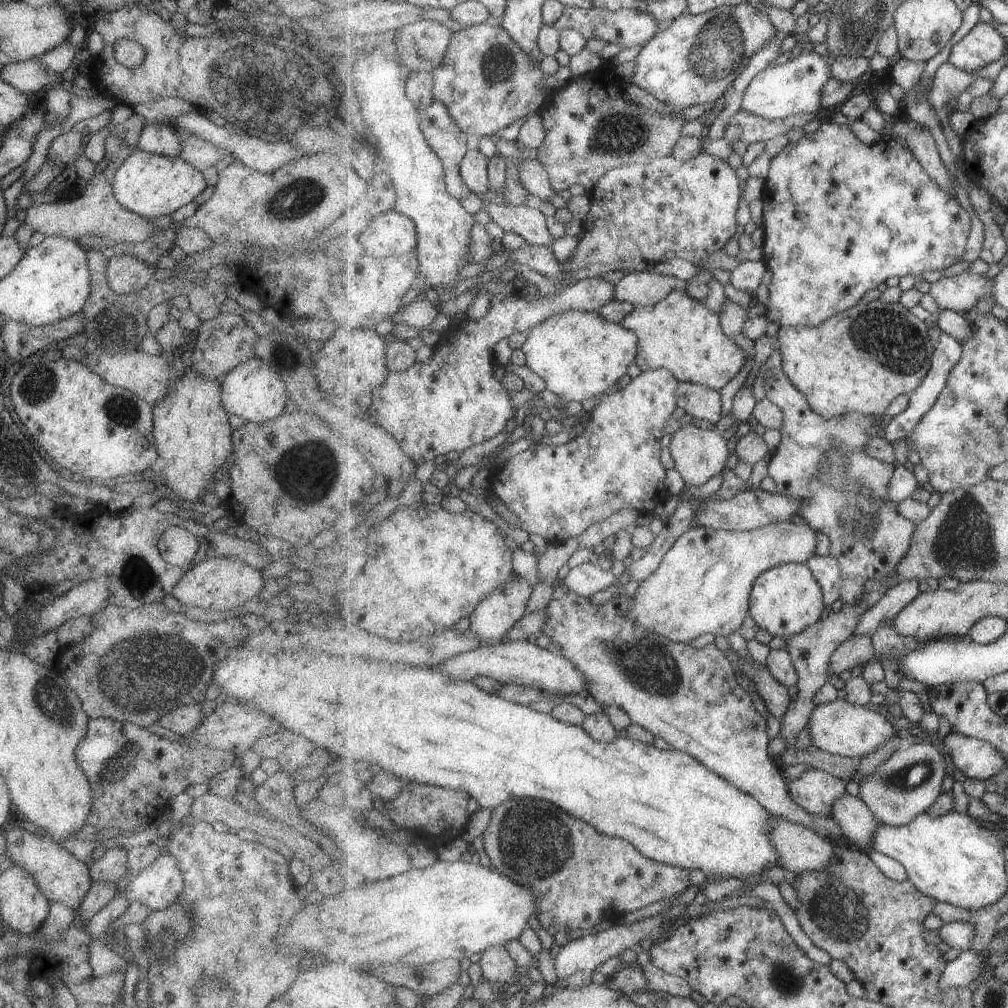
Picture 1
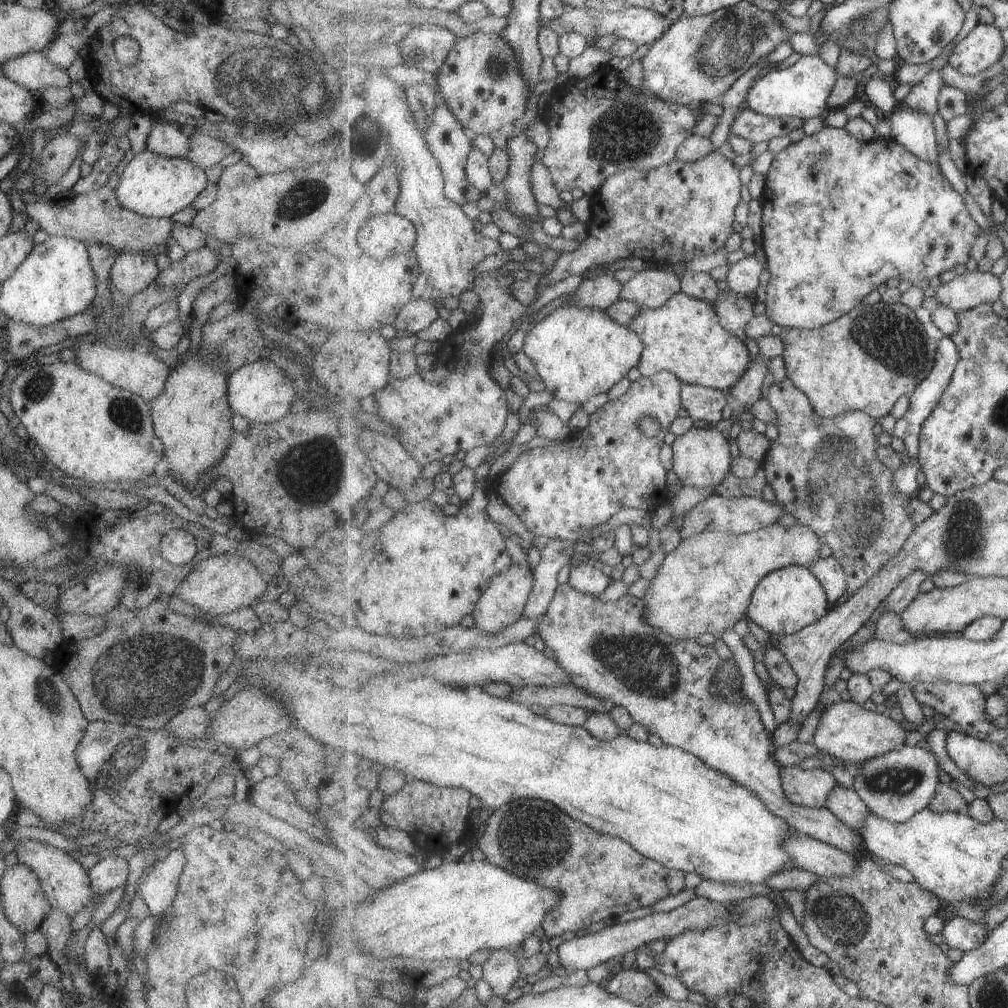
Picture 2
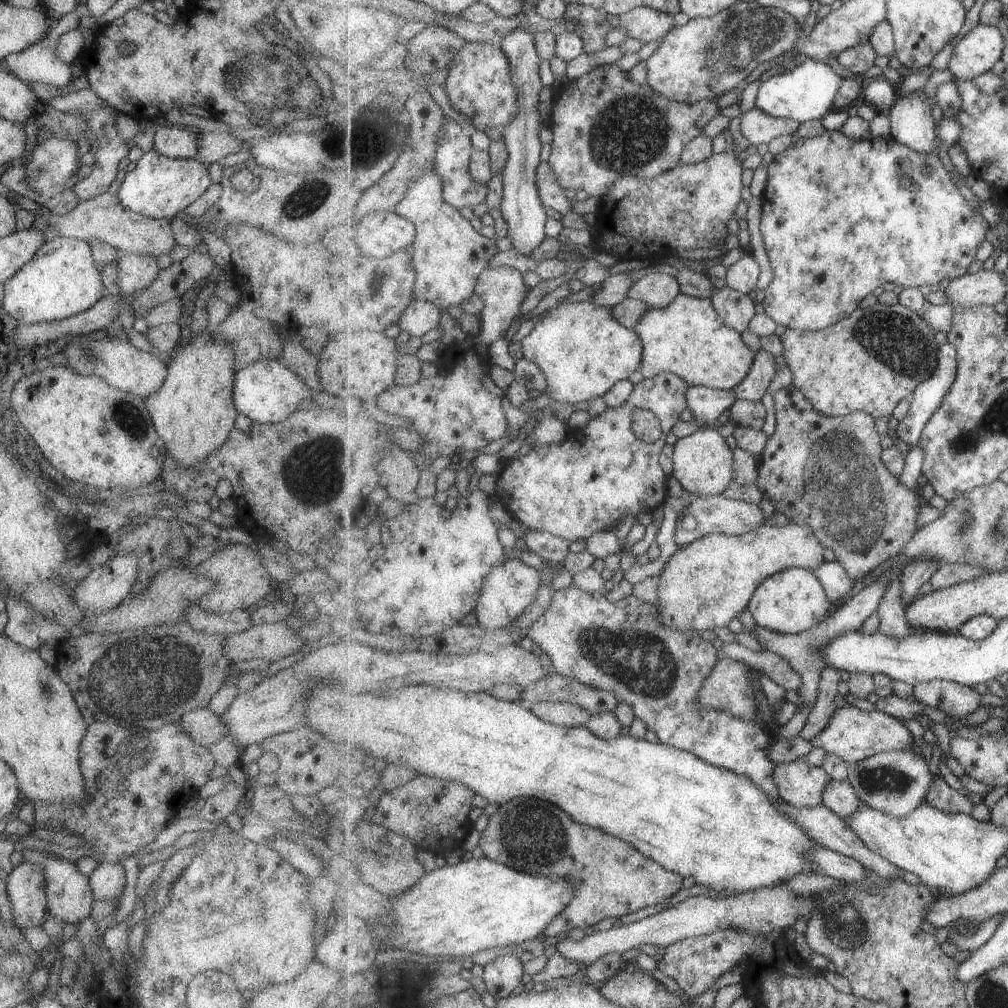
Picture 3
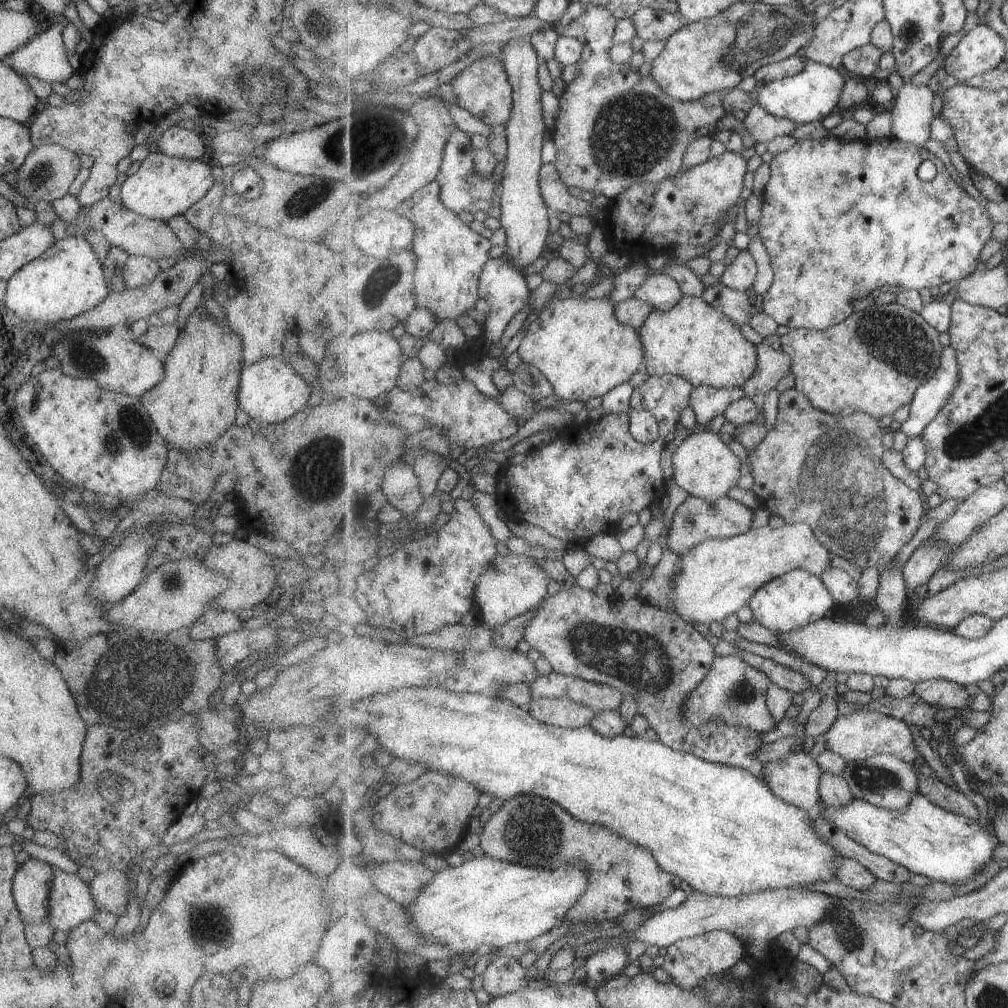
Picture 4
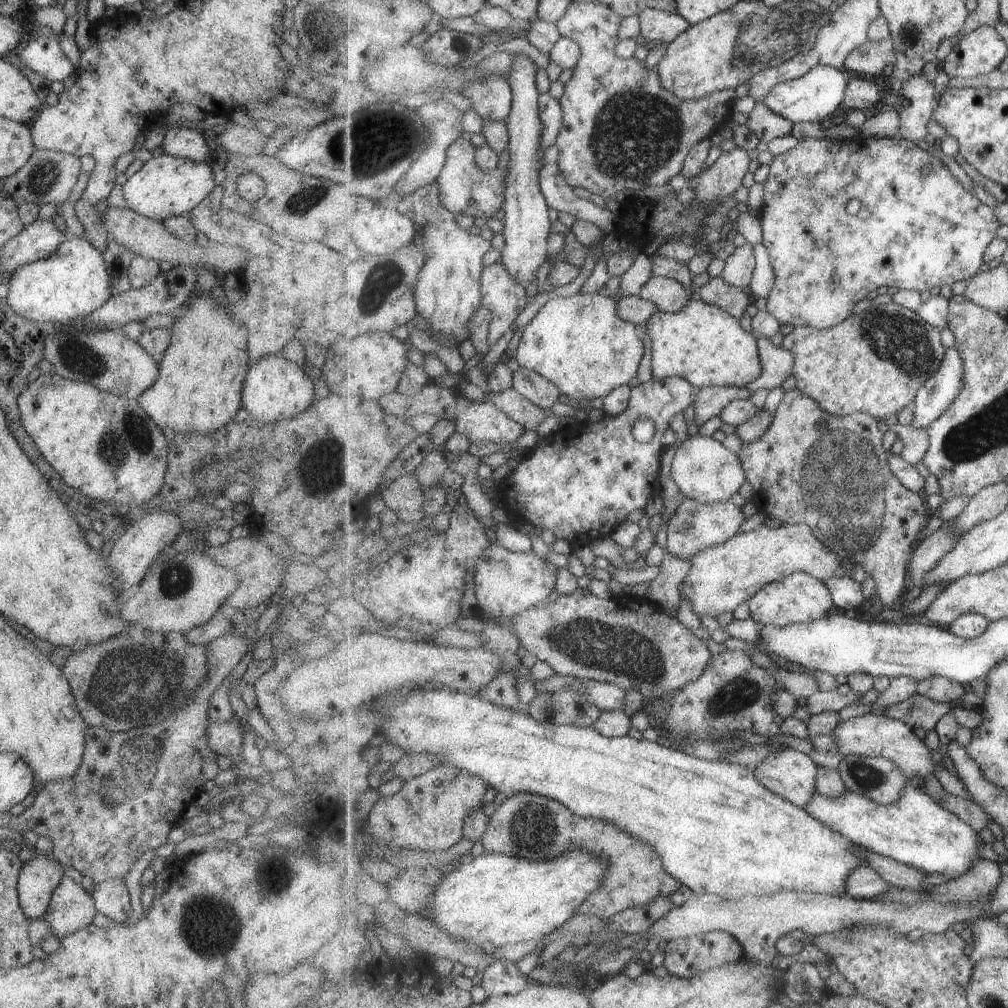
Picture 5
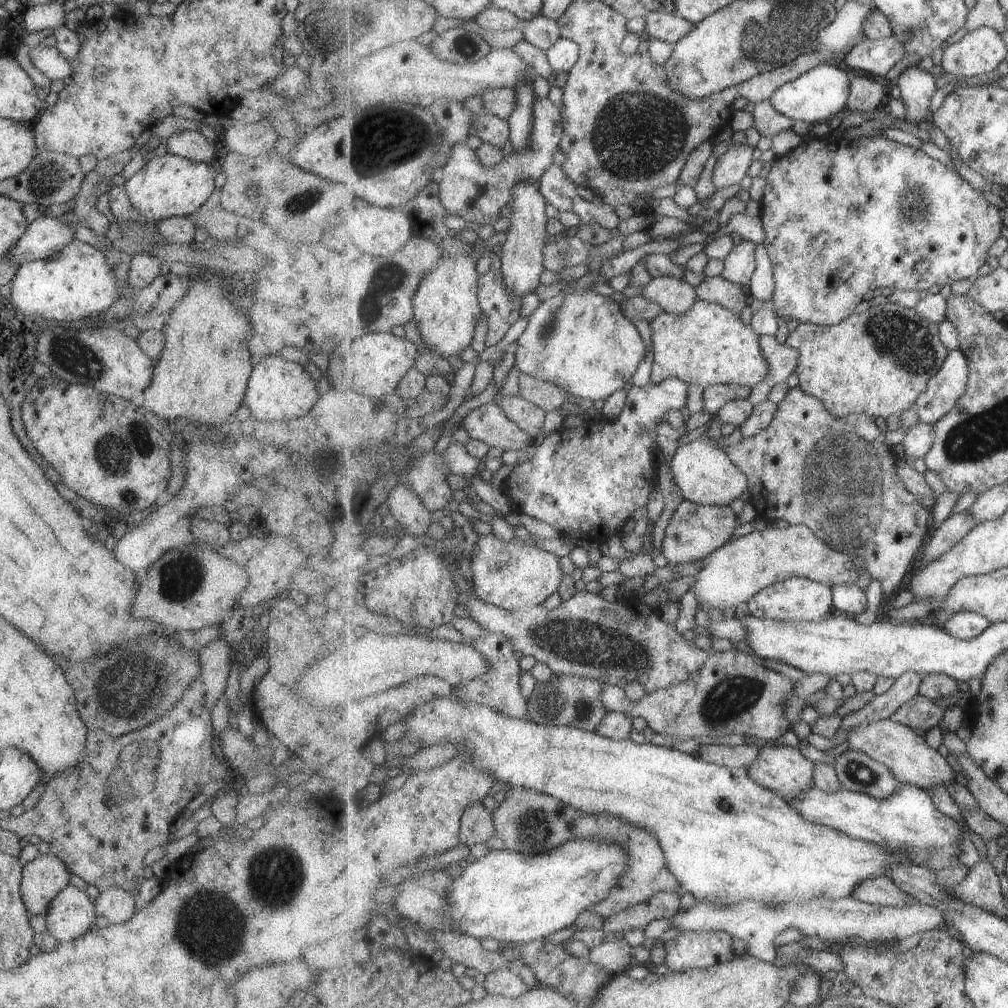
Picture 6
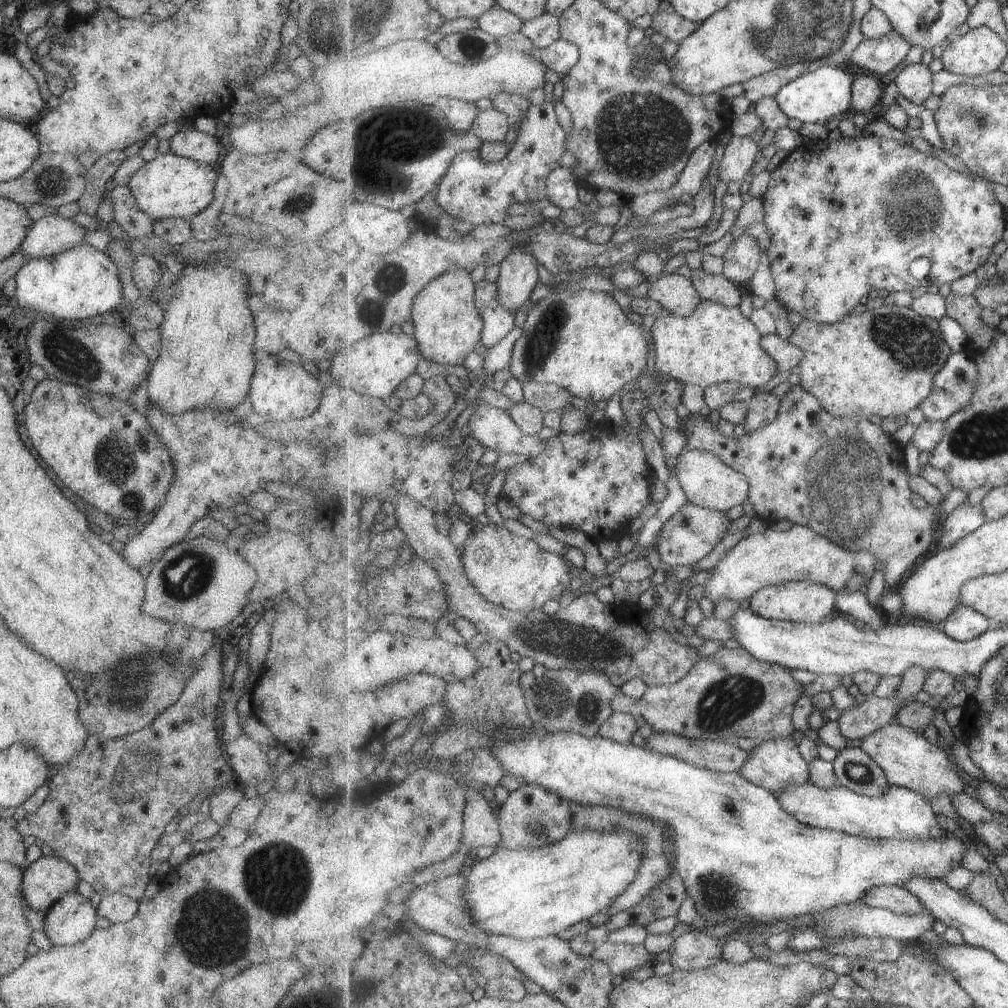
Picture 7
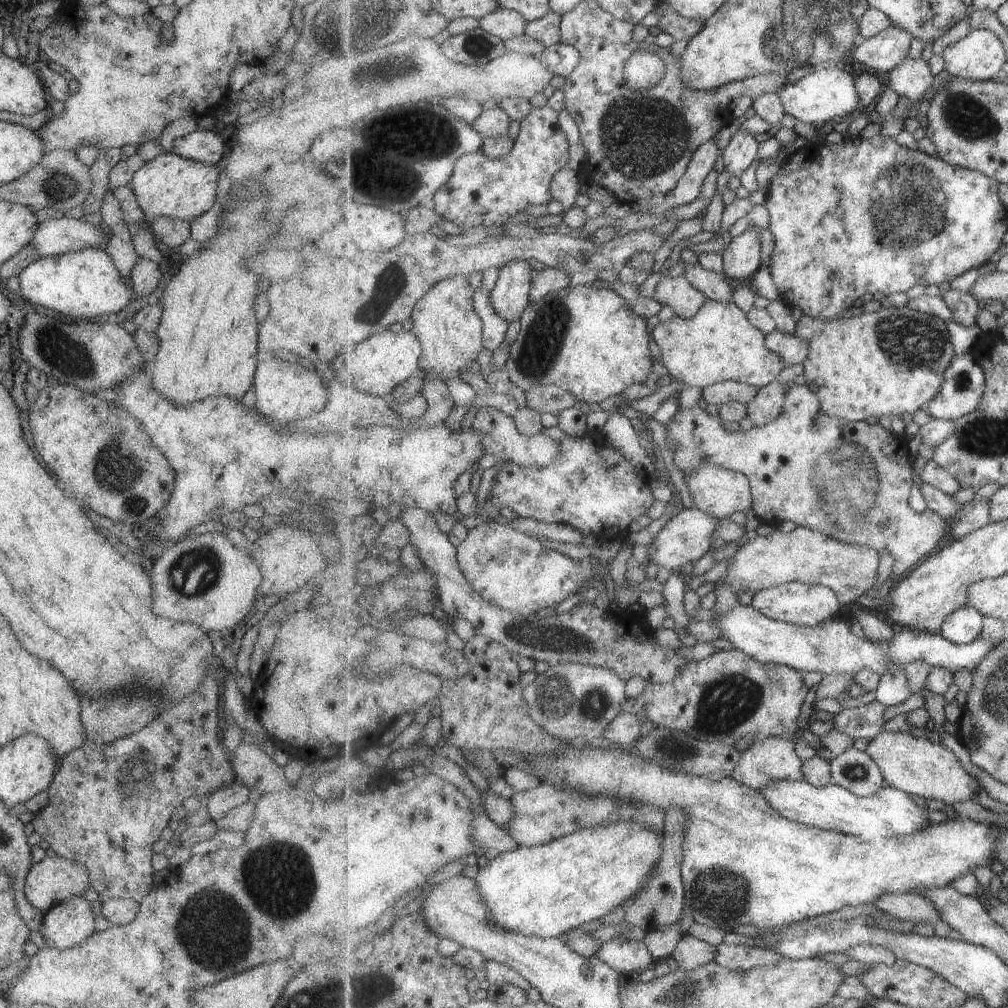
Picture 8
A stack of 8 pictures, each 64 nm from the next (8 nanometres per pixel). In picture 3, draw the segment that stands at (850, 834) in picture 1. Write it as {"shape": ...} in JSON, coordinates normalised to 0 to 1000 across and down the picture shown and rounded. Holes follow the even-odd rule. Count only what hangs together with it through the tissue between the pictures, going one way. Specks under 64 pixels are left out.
{"shape":[[[824,773],[820,777],[816,790],[817,799],[829,806],[836,813],[844,810],[857,797],[841,774]]]}

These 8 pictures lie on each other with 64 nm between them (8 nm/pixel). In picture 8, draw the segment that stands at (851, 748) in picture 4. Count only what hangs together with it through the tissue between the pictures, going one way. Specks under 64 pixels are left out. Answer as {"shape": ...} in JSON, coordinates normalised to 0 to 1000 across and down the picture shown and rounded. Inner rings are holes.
{"shape":[[[895,725],[876,726],[863,734],[859,746],[870,755],[879,776],[899,787],[909,788],[920,794],[927,792],[943,800],[963,794],[967,788],[971,790],[971,782],[974,781],[972,774],[936,737],[902,730]]]}

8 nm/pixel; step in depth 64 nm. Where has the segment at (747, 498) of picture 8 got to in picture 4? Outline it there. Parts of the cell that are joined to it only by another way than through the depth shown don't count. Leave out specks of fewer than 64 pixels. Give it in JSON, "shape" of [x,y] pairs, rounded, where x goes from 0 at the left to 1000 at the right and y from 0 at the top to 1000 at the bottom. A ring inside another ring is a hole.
{"shape":[[[701,427],[693,431],[685,431],[668,450],[668,474],[684,492],[707,498],[721,493],[724,486],[731,483],[735,476],[733,452],[727,450],[727,446],[712,432]]]}

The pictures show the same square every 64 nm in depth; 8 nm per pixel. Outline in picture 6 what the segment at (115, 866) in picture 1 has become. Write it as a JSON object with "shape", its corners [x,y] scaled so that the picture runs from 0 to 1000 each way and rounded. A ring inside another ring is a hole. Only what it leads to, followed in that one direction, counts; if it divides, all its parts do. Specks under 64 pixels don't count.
{"shape":[[[108,880],[100,884],[93,894],[93,902],[98,909],[104,909],[108,916],[126,915],[137,900],[138,893],[118,880]]]}

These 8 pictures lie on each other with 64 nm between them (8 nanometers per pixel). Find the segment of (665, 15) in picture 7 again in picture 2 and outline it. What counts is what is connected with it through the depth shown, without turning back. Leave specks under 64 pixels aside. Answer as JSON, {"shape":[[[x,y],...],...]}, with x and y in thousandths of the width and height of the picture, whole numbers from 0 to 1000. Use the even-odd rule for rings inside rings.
{"shape":[[[562,5],[561,12],[554,19],[537,20],[538,27],[544,26],[556,36],[561,33],[574,33],[584,38],[584,40],[590,40],[598,35],[608,35],[612,38],[626,40],[634,46],[648,45],[667,24],[668,22],[658,17],[657,14],[640,7],[626,7],[619,11],[606,13],[604,11],[596,12],[592,9],[577,9]]]}

